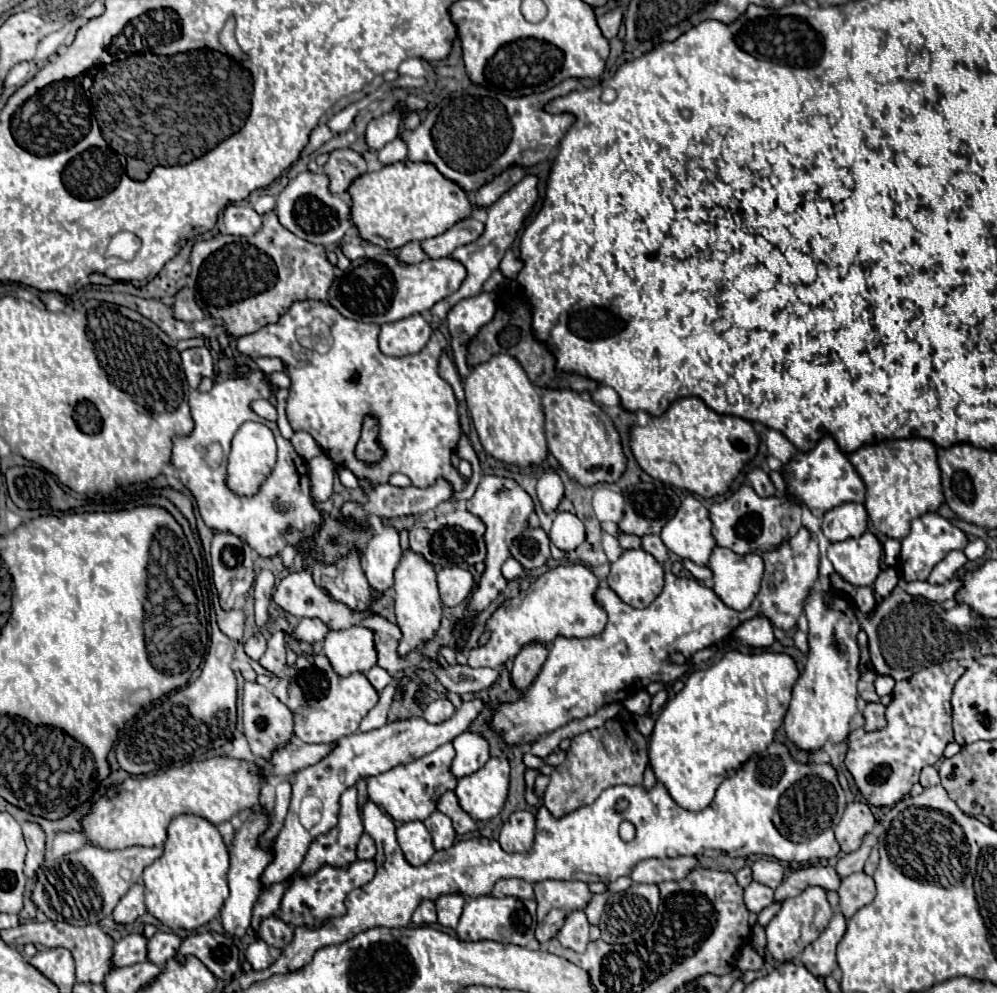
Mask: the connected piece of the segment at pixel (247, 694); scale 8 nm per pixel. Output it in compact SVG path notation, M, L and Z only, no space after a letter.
M249 681L245 683L245 689L243 689L243 731L251 745L253 755L257 759L269 761L277 749L283 749L285 745L289 745L293 737L293 713L263 685Z

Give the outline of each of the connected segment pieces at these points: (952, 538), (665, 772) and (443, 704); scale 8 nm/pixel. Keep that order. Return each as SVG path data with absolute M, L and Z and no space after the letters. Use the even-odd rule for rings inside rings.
M927 513L913 521L911 533L901 541L901 573L905 581L927 581L931 569L953 549L965 549L967 535L937 513Z
M729 651L719 663L689 673L685 687L671 701L665 703L649 739L649 765L653 767L657 781L667 787L669 795L683 809L705 809L713 801L715 791L723 779L739 769L749 757L767 749L789 709L791 689L797 677L799 669L789 655L771 651L745 655L739 651Z
M437 699L437 701L429 703L429 707L425 709L423 719L429 721L429 723L443 723L443 721L447 721L453 713L455 713L455 707L453 707L447 699Z

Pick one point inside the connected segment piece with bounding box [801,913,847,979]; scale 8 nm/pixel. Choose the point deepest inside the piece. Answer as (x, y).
(819, 957)

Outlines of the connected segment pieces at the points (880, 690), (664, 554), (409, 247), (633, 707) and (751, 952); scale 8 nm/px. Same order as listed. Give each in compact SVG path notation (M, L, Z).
M877 677L877 681L875 681L875 689L877 689L877 695L887 695L887 693L891 693L893 691L893 687L895 687L895 681L891 679L891 677Z
M645 535L643 537L643 549L647 553L651 553L659 563L665 563L669 559L669 551L659 535Z
M411 241L411 243L407 243L407 245L403 245L399 249L397 257L403 263L421 263L425 259L425 253L423 253L423 249L421 249L421 245L417 241Z
M639 691L639 693L635 693L623 701L623 707L627 711L631 711L633 715L647 715L649 705L651 705L651 697L645 691Z
M745 945L741 951L739 951L739 959L737 959L737 967L741 971L757 971L763 967L763 959L757 955L757 951L749 945Z

